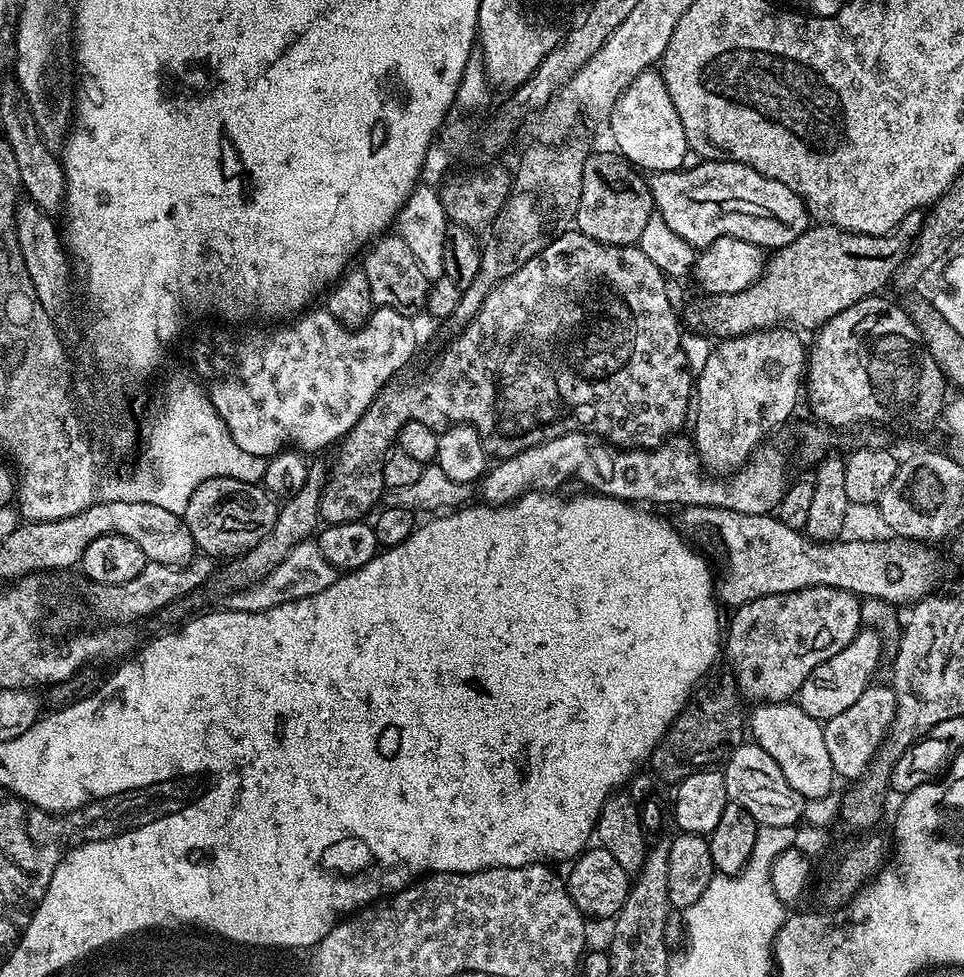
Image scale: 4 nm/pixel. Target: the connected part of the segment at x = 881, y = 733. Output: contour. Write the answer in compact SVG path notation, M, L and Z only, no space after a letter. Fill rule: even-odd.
M871 684L849 709L842 710L837 717L823 723L826 750L829 751L830 762L837 777L857 780L864 775L887 737L895 714L896 693L893 689L886 684Z

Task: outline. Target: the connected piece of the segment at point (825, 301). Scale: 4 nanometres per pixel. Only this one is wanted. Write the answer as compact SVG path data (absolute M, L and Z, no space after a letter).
M911 212L899 229L887 236L843 232L841 228L834 228L830 224L810 226L798 238L794 238L794 242L771 253L758 282L738 294L705 299L705 304L700 308L700 324L706 331L713 332L716 338L744 336L747 332L761 332L781 325L791 325L796 330L819 329L820 325L834 318L834 314L854 306L854 302L877 295L881 291L880 287L893 279L903 265L905 256L909 254L913 237L920 229L921 219L920 212Z

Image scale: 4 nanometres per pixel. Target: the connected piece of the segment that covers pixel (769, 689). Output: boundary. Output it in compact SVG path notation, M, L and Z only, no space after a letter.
M818 586L817 588L803 588L802 590L794 590L786 594L770 594L762 598L754 598L750 602L746 602L742 607L735 609L731 613L732 621L726 624L726 656L728 652L728 664L730 675L736 681L736 687L745 701L751 702L767 702L769 704L777 704L779 702L788 702L795 697L796 691L802 686L802 682L806 682L806 678L810 674L810 670L814 670L814 666L822 666L822 662L826 662L826 658L834 658L834 654L838 654L846 646L850 646L850 642L854 642L854 638L862 630L860 624L860 604L861 597L847 592L841 588L827 588L827 586Z

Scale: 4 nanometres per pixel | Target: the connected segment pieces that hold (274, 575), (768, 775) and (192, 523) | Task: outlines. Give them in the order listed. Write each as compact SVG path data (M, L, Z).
M307 539L298 546L294 546L294 550L290 550L290 554L286 554L286 558L282 558L282 562L274 566L274 570L270 570L270 574L266 574L262 579L255 580L254 583L243 588L229 591L226 608L229 612L270 610L274 606L282 606L298 598L310 598L314 594L322 594L326 586L336 581L337 575L338 569L322 556L319 543Z
M745 742L736 747L723 765L726 794L731 803L742 806L760 826L792 828L805 815L805 798L786 782L786 774L778 770L778 762L754 742Z
M219 476L210 478L210 482L202 482L202 486L194 490L183 519L201 553L213 558L239 558L258 546L258 542L262 542L262 538L274 530L277 511L277 501L267 488L260 484L238 482L238 478Z

